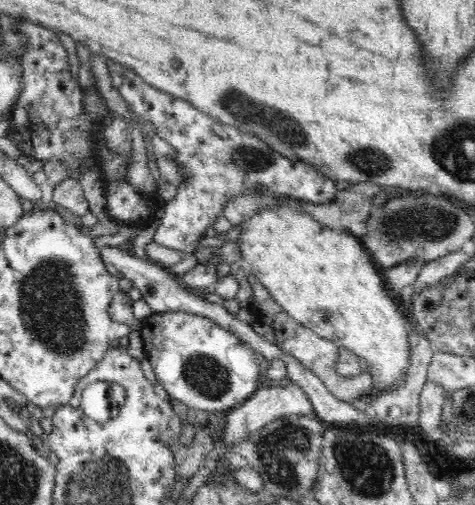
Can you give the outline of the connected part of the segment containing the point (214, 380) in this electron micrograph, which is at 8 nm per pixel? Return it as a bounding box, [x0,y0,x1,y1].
[140,310,262,415]

